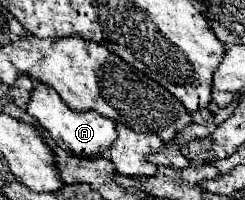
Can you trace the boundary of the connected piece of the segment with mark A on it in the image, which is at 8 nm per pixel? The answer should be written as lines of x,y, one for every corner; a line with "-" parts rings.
35,82
33,92
31,92
31,100
27,104
27,114
33,116
59,142
61,148
65,148
67,152
73,152
77,156
97,156
103,148
111,146
111,142
117,138
117,130
115,130
113,120
109,120
93,110
87,110
87,112
71,110
61,100
61,96
53,88
49,88
49,84

